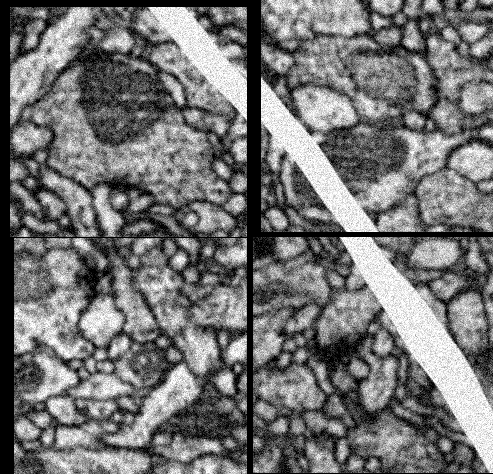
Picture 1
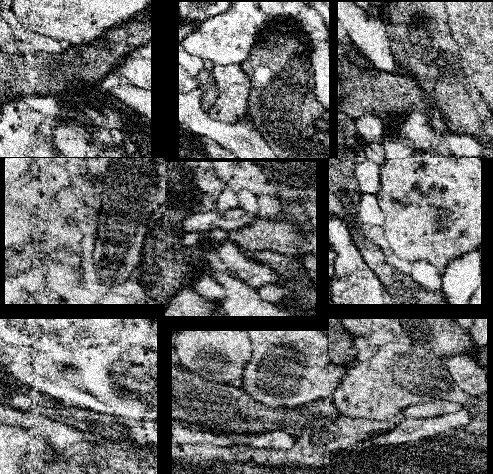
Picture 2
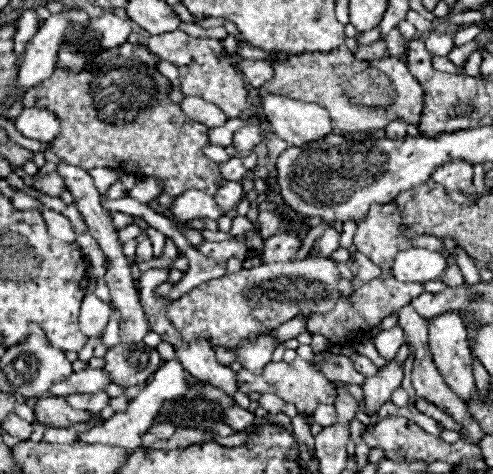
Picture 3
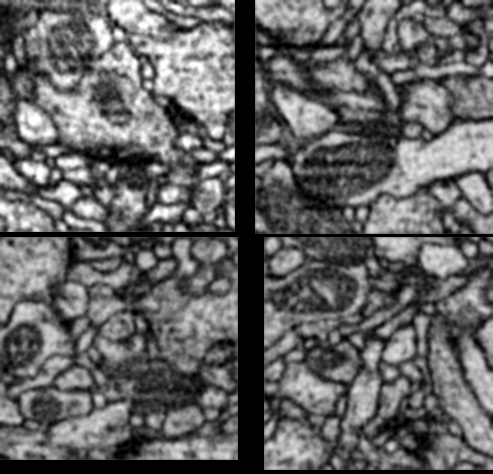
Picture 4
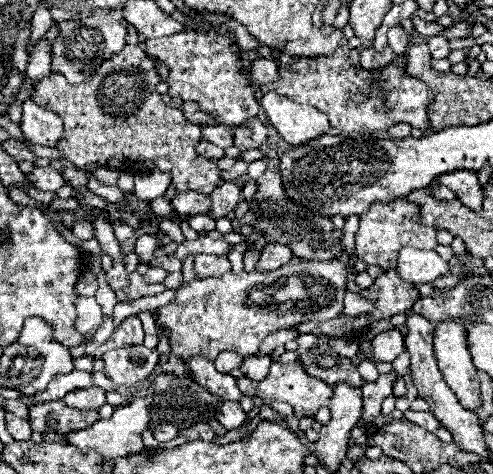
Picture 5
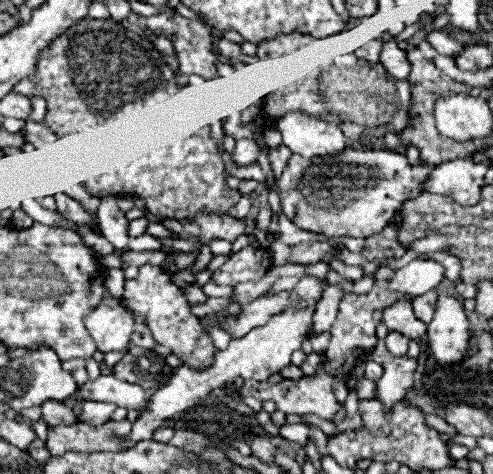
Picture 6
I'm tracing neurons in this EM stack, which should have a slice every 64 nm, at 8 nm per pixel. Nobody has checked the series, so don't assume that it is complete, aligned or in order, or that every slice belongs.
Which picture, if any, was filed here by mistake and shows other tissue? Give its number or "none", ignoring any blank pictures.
2

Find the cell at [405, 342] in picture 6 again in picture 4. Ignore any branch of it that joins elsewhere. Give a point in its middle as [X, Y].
[402, 346]

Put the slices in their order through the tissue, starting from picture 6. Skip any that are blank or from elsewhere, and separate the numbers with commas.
6, 1, 3, 5, 4

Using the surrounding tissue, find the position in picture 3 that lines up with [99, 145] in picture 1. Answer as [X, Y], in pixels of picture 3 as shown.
[99, 132]

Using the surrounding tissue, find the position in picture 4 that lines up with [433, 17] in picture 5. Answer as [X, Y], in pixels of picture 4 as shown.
[441, 14]

